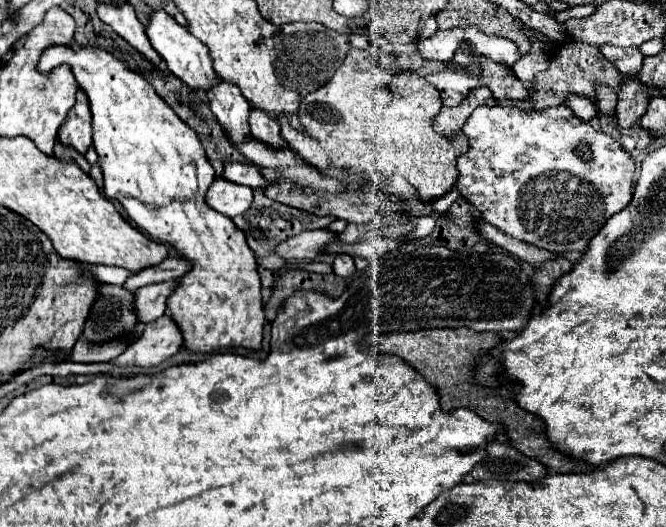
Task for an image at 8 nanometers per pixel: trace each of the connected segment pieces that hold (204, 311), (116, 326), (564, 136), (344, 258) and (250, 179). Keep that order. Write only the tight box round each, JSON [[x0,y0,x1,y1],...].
[[38,47,264,353],[84,283,136,343],[456,105,636,253],[332,253,354,277],[222,161,272,189]]

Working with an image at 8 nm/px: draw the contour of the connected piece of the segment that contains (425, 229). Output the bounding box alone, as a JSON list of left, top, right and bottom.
[406,217,436,239]

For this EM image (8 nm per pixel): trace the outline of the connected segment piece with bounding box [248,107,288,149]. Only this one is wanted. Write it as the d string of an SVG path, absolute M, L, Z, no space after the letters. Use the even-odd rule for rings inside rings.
M252 107L252 115L248 117L248 125L250 125L252 137L268 143L270 147L276 147L276 149L288 147L280 137L280 125L276 123L276 119L266 115L266 111L256 111L256 107Z

